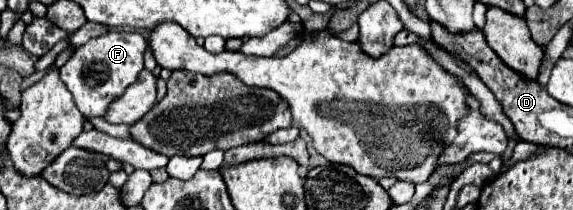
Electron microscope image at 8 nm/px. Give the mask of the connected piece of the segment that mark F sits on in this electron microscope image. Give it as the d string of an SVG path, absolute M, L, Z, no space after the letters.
M107 32L105 36L91 38L73 52L69 62L61 68L61 76L85 118L105 116L109 104L137 80L143 70L145 48L147 40L139 32Z

